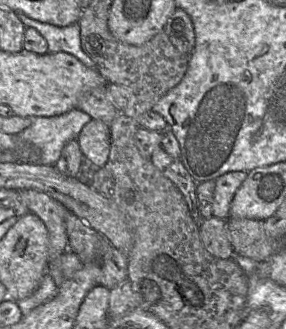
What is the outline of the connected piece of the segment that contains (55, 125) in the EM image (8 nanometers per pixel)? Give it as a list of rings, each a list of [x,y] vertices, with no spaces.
[[[73,108],[57,116],[30,118],[32,118],[31,125],[17,135],[38,151],[39,160],[36,163],[41,165],[54,165],[58,161],[64,146],[69,141],[77,139],[83,126],[91,120],[91,117],[79,108]]]

